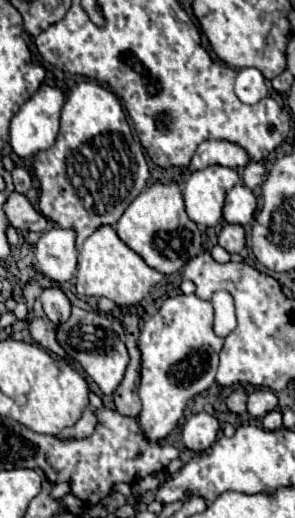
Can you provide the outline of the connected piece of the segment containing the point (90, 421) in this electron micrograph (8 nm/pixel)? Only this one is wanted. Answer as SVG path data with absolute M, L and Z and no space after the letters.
M87 407L85 411L83 411L83 415L79 417L79 421L75 423L75 425L71 425L71 427L65 427L57 437L59 439L83 439L83 437L89 437L93 431L95 431L95 425L97 425L97 417L95 417L95 413Z

